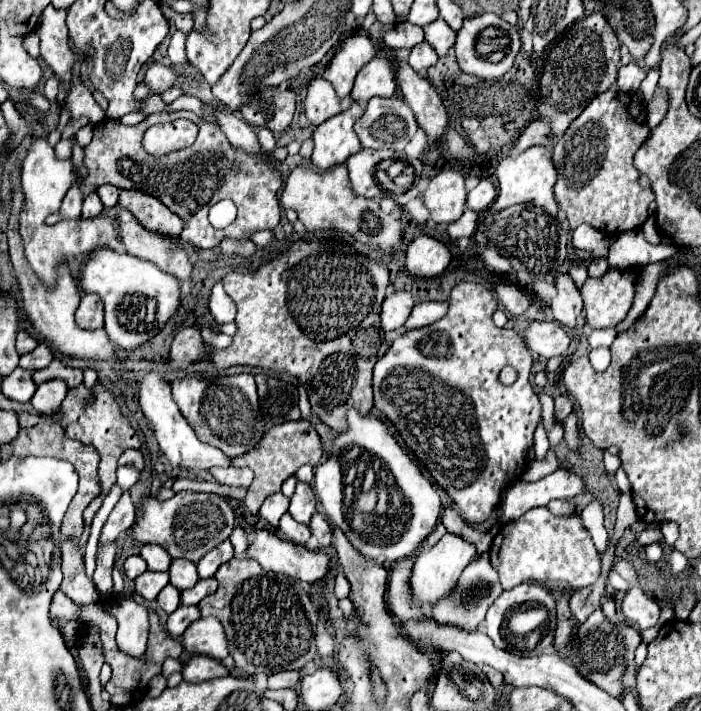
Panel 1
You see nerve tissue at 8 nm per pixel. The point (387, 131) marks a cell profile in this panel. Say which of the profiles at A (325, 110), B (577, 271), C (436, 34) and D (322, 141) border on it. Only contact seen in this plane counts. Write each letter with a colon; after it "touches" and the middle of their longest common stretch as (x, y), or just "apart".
A: apart
B: apart
C: apart
D: touches (355, 131)

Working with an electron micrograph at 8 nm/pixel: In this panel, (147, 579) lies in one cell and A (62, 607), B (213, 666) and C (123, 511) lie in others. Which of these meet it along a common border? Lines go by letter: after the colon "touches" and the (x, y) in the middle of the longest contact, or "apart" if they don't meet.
A: apart
B: apart
C: apart

